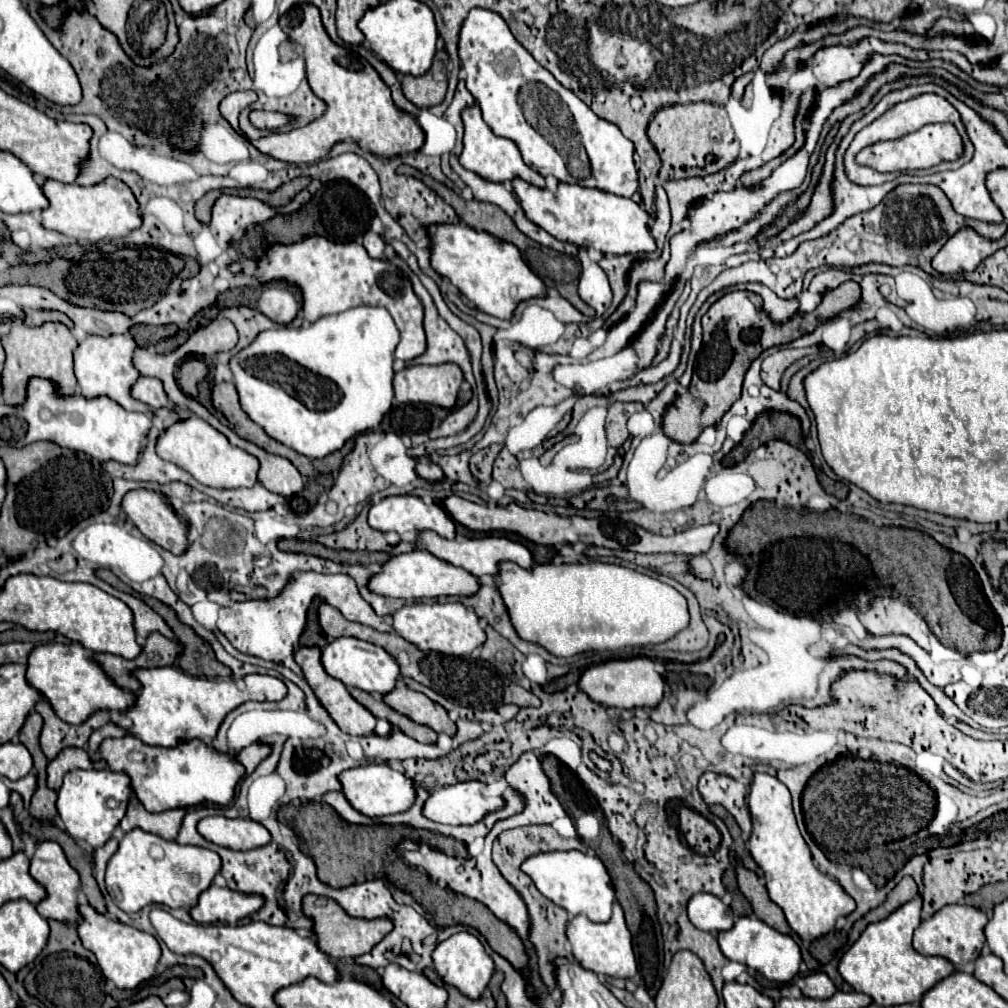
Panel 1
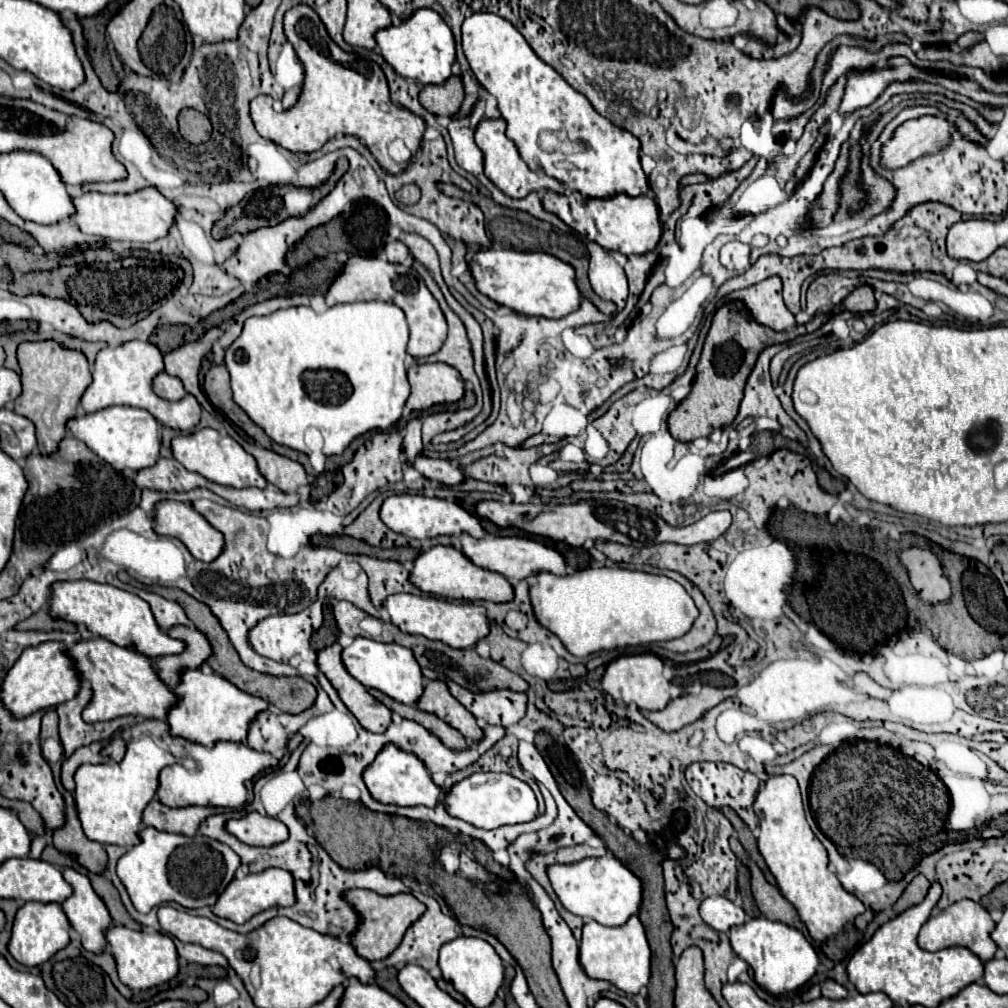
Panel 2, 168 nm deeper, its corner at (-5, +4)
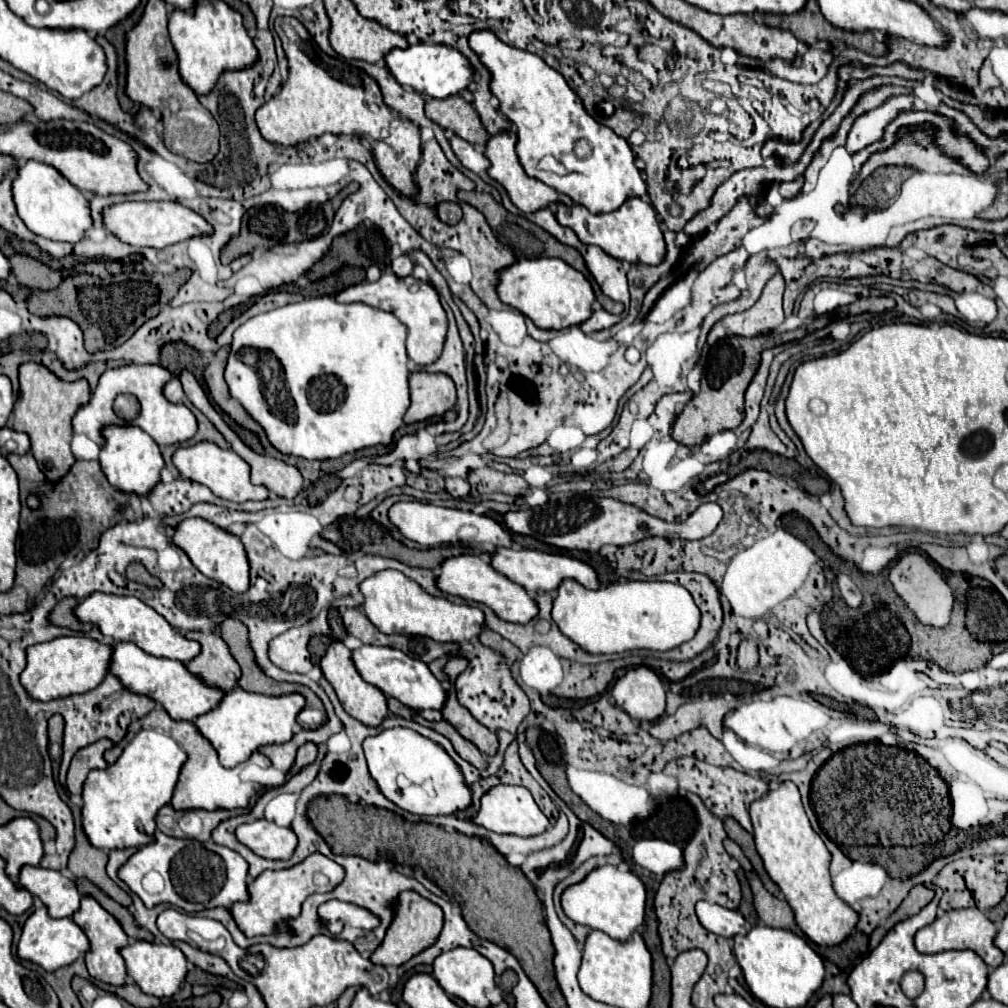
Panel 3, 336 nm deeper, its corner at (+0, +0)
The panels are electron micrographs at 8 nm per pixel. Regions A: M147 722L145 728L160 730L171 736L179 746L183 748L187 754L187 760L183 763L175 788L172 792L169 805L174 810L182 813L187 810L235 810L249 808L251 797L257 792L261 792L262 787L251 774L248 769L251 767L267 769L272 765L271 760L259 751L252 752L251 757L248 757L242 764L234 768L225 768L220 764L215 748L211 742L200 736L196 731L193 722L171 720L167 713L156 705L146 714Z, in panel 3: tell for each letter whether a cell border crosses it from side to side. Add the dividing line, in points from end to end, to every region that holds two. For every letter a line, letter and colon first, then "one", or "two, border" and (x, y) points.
A: one

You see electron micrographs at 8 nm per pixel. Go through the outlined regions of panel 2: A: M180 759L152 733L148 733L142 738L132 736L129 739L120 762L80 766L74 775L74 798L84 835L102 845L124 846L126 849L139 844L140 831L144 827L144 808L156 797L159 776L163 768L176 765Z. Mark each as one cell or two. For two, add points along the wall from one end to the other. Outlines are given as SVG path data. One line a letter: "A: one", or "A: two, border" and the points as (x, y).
A: one

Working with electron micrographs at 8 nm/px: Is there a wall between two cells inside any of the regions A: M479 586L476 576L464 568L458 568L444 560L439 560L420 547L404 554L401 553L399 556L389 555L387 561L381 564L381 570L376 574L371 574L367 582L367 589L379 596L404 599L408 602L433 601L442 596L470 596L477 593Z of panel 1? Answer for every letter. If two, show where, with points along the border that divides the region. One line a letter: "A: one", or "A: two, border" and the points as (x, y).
A: one

